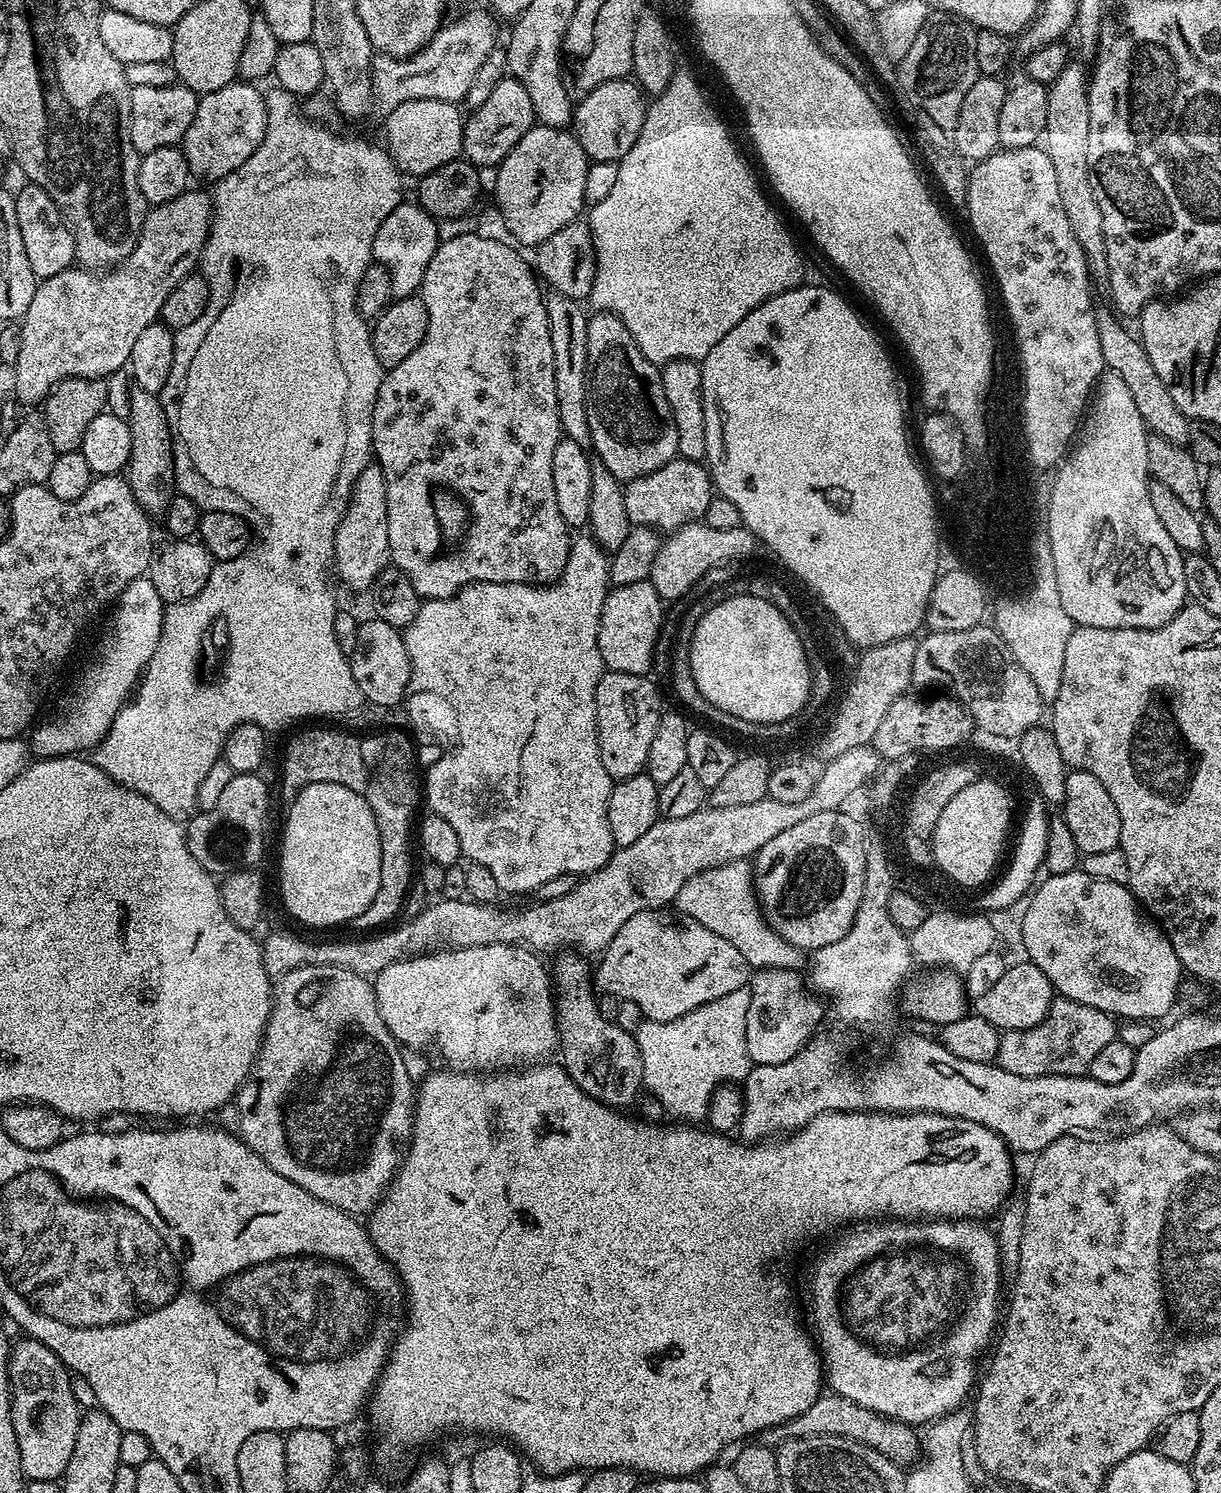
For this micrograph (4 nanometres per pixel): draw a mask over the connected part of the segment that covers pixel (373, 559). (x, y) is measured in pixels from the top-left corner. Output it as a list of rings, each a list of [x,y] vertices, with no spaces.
[[[370,462],[358,474],[352,487],[352,497],[348,500],[348,509],[340,519],[338,530],[334,534],[334,572],[348,588],[356,592],[367,593],[372,583],[389,567],[390,530],[386,514],[386,478],[380,465]]]

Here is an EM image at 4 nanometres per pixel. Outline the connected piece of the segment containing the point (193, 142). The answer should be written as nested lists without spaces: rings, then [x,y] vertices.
[[[233,82],[197,99],[194,122],[190,122],[182,141],[189,173],[195,179],[220,181],[258,150],[268,129],[268,102],[265,93],[256,88],[252,82]]]

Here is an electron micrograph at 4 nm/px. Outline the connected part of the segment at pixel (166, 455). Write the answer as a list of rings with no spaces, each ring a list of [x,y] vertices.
[[[133,387],[130,394],[130,414],[126,418],[130,426],[130,458],[126,479],[134,498],[149,514],[162,514],[168,509],[178,485],[175,482],[175,458],[172,451],[171,428],[167,424],[166,411],[155,392]]]

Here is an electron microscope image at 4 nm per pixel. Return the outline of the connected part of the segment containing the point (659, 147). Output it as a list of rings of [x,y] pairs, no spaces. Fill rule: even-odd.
[[[683,74],[673,76],[664,87],[663,94],[655,97],[647,105],[638,142],[630,146],[630,150],[620,159],[618,165],[618,180],[610,194],[593,203],[586,216],[586,223],[592,229],[592,241],[596,247],[596,273],[590,304],[593,304],[593,309],[613,312],[615,316],[622,318],[622,322],[638,342],[642,354],[646,354],[651,364],[657,366],[667,364],[670,361],[670,352],[682,352],[682,360],[703,361],[704,344],[716,344],[717,340],[726,338],[726,334],[730,334],[730,330],[734,330],[734,326],[738,326],[738,322],[742,322],[742,318],[746,318],[750,310],[754,310],[770,297],[777,296],[779,292],[788,292],[805,283],[804,260],[800,257],[800,252],[796,249],[783,218],[772,209],[771,202],[764,197],[755,174],[740,157],[727,126],[720,121],[719,114],[708,105],[708,100],[694,77]]]

